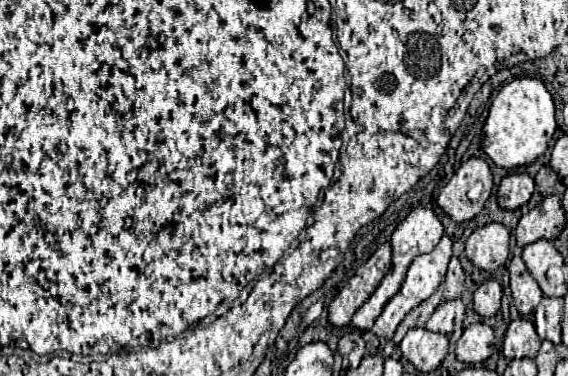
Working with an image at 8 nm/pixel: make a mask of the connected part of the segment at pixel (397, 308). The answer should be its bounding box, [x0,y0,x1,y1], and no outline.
[372,236,452,338]

